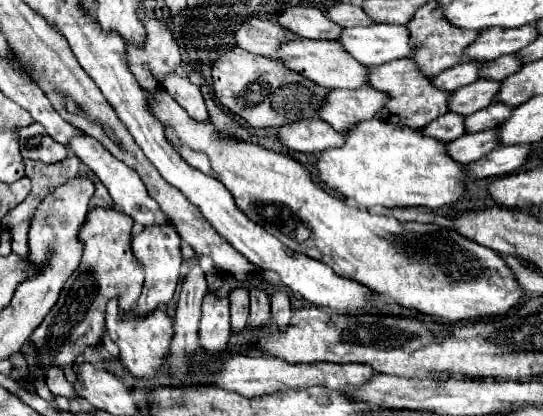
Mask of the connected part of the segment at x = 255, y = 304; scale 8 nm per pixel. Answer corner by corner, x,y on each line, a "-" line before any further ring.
250,287
248,327
262,327
270,321
270,297
262,287

